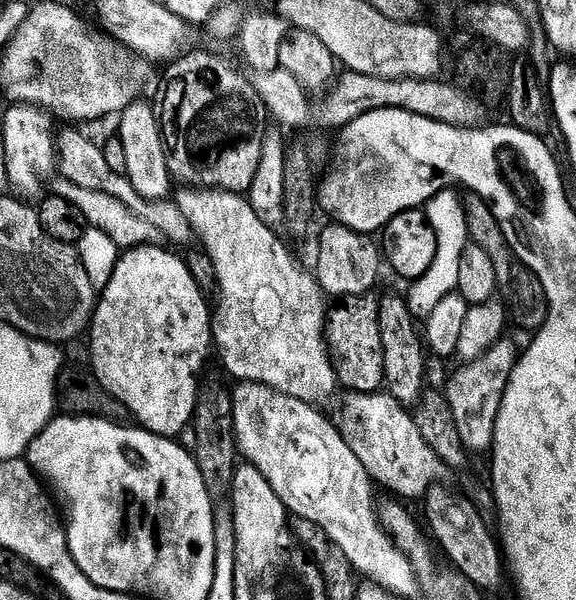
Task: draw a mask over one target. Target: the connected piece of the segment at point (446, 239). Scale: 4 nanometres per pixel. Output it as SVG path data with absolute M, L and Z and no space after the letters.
M439 191L427 202L425 212L436 233L436 257L427 271L414 282L411 290L405 293L407 305L416 315L426 315L433 311L446 293L458 290L457 271L461 271L461 255L469 244L467 237L467 213L459 202L459 197L451 191Z

